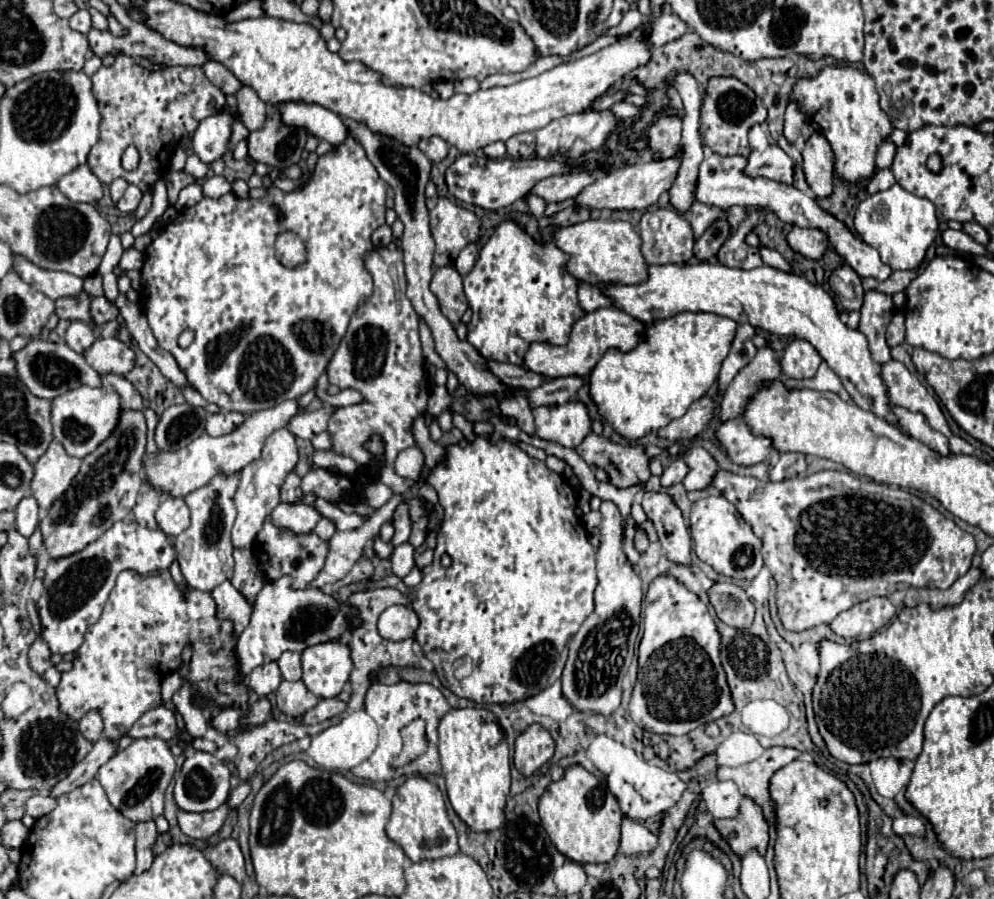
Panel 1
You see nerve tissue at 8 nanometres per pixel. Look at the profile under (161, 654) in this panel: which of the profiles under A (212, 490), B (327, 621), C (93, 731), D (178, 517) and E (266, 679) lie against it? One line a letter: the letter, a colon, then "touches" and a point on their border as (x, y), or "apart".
A: touches (198, 589)
B: touches (238, 659)
C: touches (98, 713)
D: apart
E: touches (246, 683)

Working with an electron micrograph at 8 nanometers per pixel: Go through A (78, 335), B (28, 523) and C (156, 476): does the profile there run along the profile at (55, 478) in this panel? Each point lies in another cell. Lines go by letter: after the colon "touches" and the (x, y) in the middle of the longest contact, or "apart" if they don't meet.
A: apart
B: touches (36, 501)
C: apart

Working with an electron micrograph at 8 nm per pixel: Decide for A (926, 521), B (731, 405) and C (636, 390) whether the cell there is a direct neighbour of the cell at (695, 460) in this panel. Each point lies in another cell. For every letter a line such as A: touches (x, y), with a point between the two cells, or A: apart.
A: touches (714, 476)
B: apart
C: apart

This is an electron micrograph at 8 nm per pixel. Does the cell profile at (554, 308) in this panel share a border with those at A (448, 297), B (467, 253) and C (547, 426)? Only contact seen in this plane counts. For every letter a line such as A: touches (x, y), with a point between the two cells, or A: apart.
A: touches (464, 292)
B: touches (473, 265)
C: apart

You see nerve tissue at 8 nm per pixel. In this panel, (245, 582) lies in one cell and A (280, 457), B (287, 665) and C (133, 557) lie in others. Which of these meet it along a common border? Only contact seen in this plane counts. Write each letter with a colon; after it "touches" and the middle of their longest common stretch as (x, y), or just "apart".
A: touches (244, 548)
B: apart
C: apart

